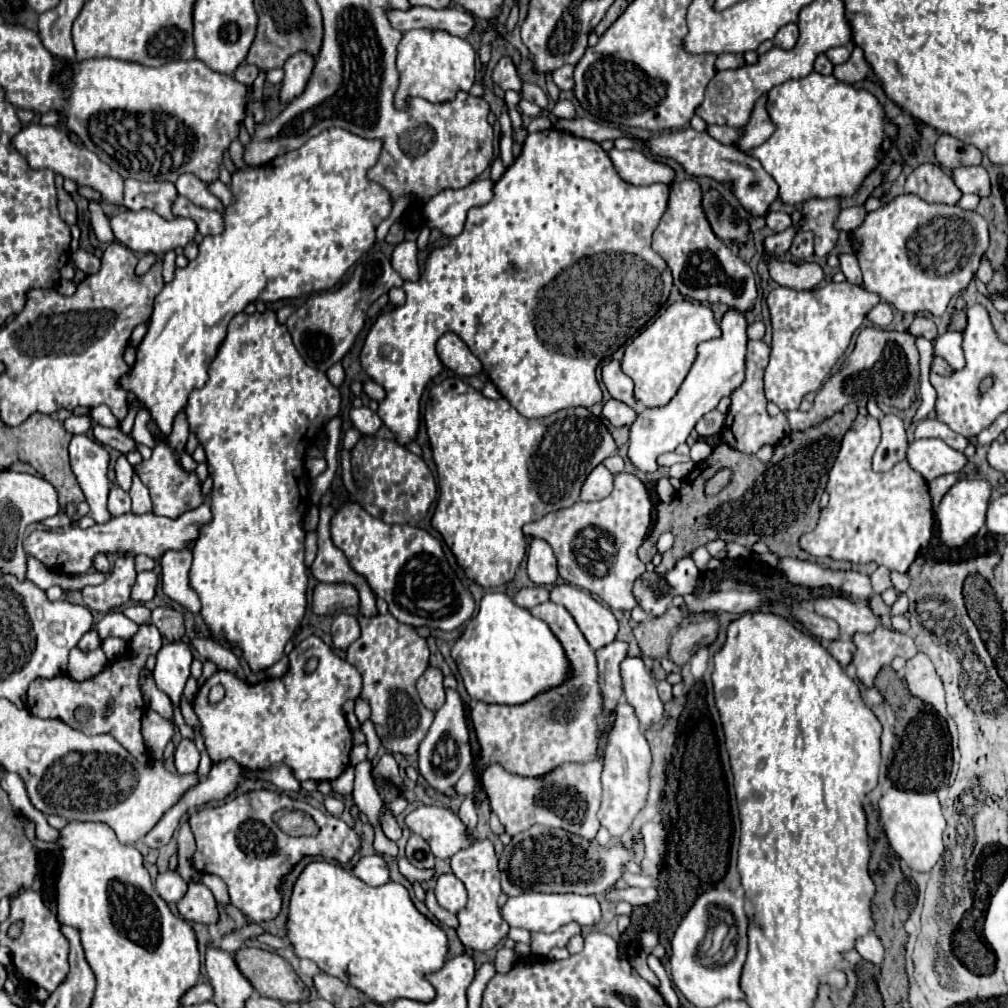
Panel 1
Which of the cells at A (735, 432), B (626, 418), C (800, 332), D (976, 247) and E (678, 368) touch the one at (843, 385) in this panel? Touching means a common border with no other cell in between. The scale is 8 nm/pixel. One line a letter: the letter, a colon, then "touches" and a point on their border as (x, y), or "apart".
A: touches (787, 422)
B: apart
C: touches (822, 384)
D: touches (921, 313)
E: apart

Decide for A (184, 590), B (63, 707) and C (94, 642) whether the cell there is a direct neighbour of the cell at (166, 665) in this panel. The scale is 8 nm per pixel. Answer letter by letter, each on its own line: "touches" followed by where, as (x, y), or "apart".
A: apart
B: touches (159, 649)
C: apart

